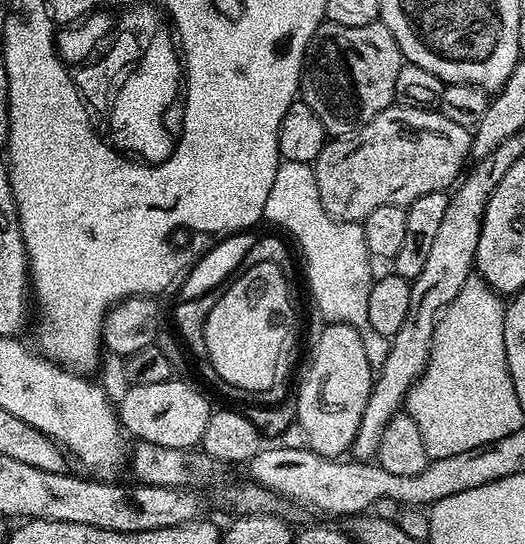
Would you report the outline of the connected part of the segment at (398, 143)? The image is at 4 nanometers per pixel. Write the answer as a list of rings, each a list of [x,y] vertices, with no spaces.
[[[407,106],[387,108],[353,135],[332,138],[325,143],[314,162],[320,201],[336,220],[363,222],[372,211],[378,210],[378,206],[407,206],[422,198],[422,194],[451,189],[457,177],[465,171],[464,159],[469,159],[471,150],[472,141],[465,129],[454,127],[439,110]]]

